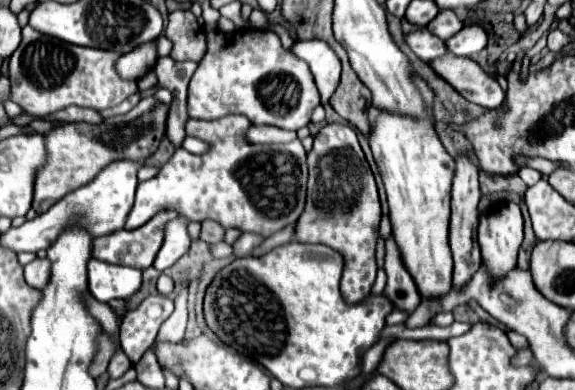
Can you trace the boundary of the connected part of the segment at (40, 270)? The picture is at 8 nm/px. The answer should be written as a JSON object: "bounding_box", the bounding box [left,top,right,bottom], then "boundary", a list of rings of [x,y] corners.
{"bounding_box":[24,259,50,289],"boundary":[[[34,259],[24,267],[24,277],[26,283],[34,289],[44,289],[48,279],[50,279],[50,261],[48,259]]]}

